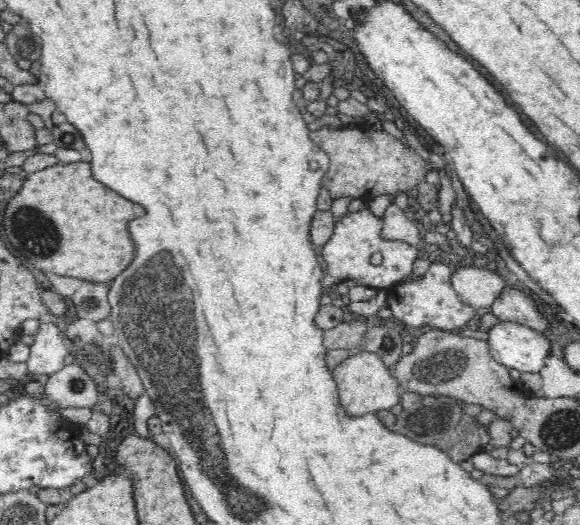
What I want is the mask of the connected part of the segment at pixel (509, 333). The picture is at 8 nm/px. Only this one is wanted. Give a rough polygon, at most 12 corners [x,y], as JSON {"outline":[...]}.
{"outline":[[511,319],[487,332],[495,361],[539,371],[549,342]]}

